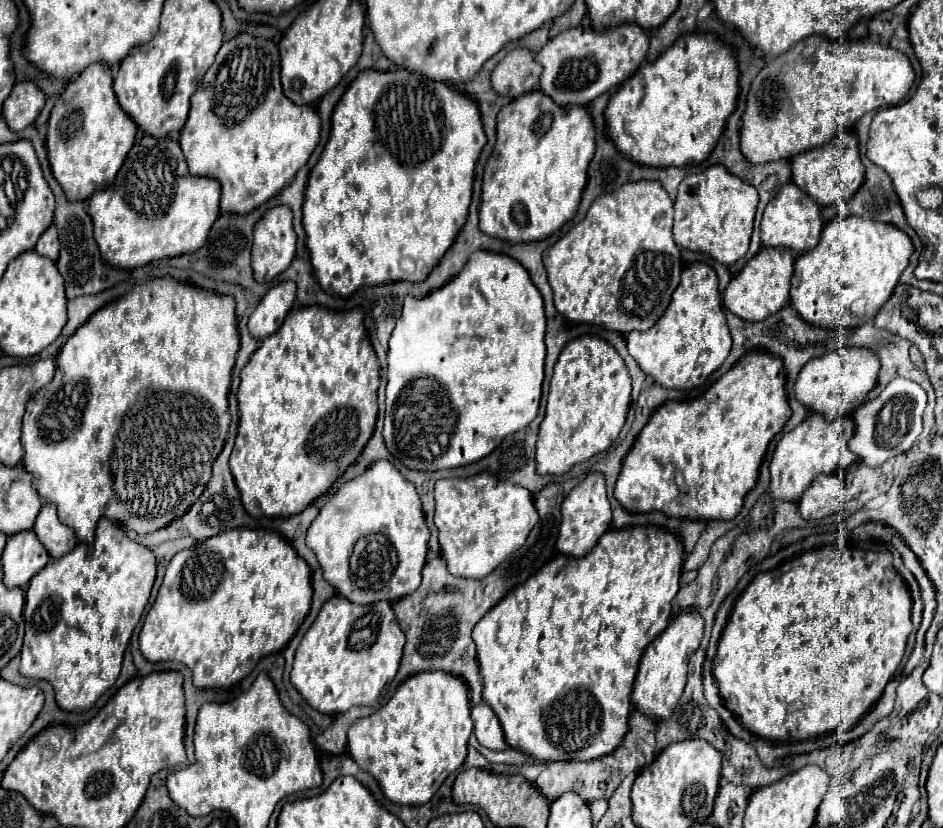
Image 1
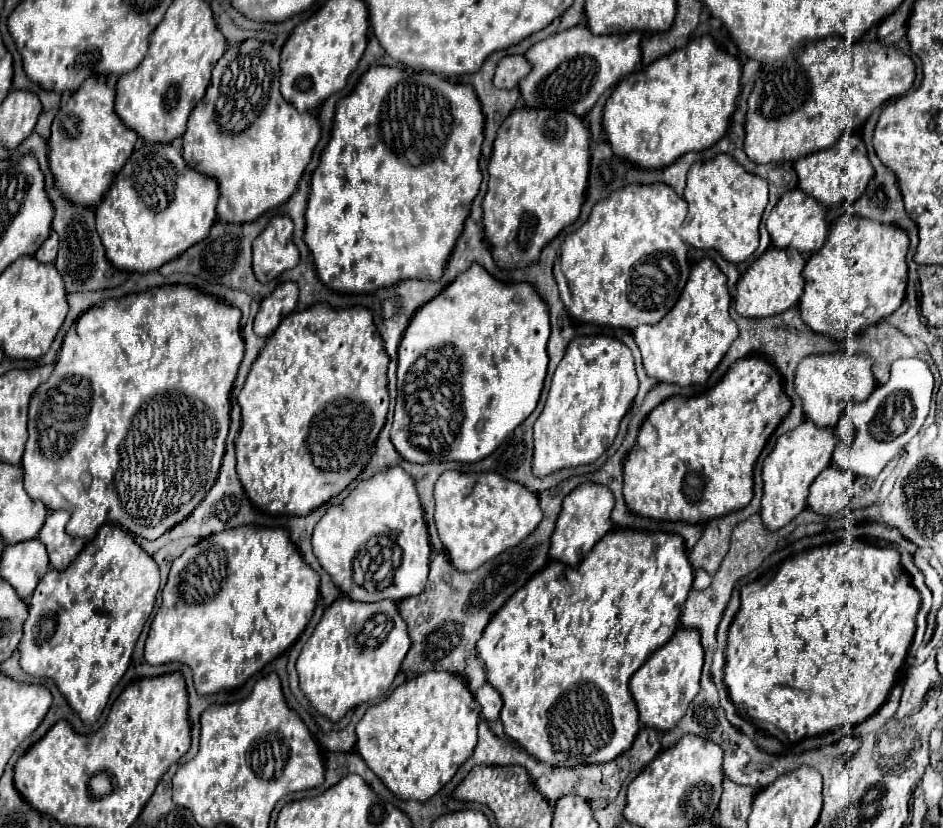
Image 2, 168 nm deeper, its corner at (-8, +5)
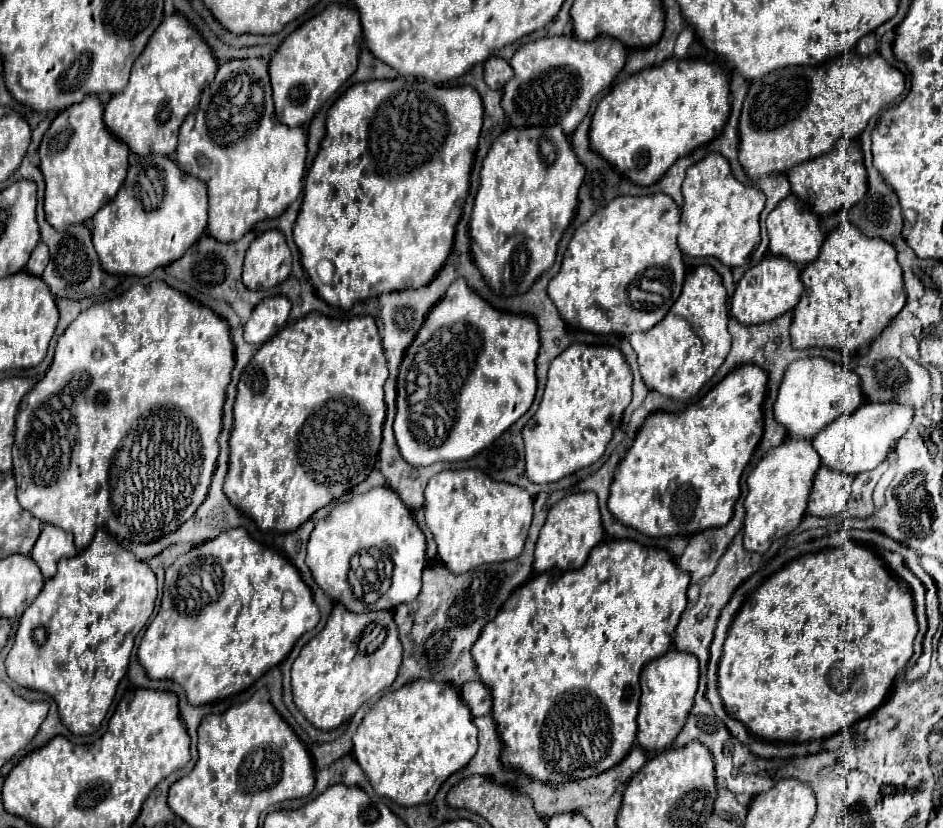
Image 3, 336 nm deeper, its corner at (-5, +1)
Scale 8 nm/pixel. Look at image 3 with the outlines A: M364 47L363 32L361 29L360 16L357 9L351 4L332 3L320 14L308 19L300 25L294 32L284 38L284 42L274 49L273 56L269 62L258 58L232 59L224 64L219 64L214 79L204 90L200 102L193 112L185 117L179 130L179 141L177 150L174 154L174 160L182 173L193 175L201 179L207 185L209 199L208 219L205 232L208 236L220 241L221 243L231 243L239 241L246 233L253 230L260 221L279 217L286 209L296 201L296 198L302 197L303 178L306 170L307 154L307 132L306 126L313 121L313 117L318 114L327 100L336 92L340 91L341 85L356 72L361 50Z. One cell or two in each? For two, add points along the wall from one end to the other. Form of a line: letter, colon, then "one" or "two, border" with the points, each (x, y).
A: two, border (268, 63), (267, 71), (271, 88), (271, 99), (277, 120), (289, 126), (305, 127)

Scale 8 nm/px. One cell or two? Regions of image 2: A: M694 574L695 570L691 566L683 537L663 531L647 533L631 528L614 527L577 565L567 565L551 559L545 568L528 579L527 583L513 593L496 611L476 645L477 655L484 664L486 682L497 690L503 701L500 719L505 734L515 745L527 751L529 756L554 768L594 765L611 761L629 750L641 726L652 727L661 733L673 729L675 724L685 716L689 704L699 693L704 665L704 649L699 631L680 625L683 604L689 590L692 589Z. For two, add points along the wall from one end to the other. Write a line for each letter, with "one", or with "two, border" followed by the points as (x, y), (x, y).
A: two, border (679, 624), (666, 642), (659, 646), (630, 677), (630, 695), (635, 703), (641, 725)

